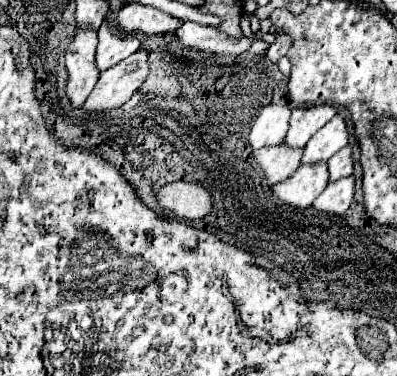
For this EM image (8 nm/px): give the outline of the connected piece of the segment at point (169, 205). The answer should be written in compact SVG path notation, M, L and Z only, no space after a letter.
M166 183L156 191L156 203L164 215L194 221L210 211L210 193L196 183Z

